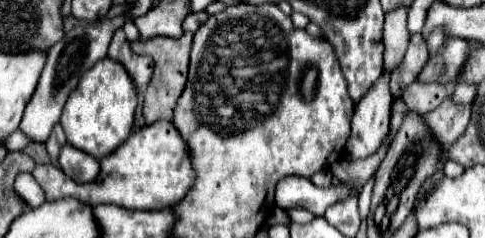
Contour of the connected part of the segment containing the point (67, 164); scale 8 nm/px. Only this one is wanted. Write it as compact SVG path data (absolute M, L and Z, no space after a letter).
M65 145L61 149L57 163L63 169L63 173L67 177L75 179L77 183L91 183L91 179L95 179L95 175L99 175L99 161L69 145Z

